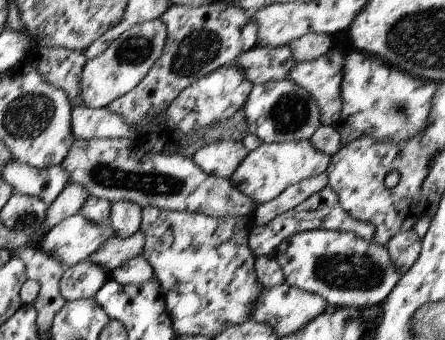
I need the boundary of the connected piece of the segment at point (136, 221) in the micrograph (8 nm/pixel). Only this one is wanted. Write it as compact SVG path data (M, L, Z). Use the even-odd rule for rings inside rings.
M116 201L111 203L109 214L110 226L114 228L116 236L131 237L142 230L142 207L132 201Z

